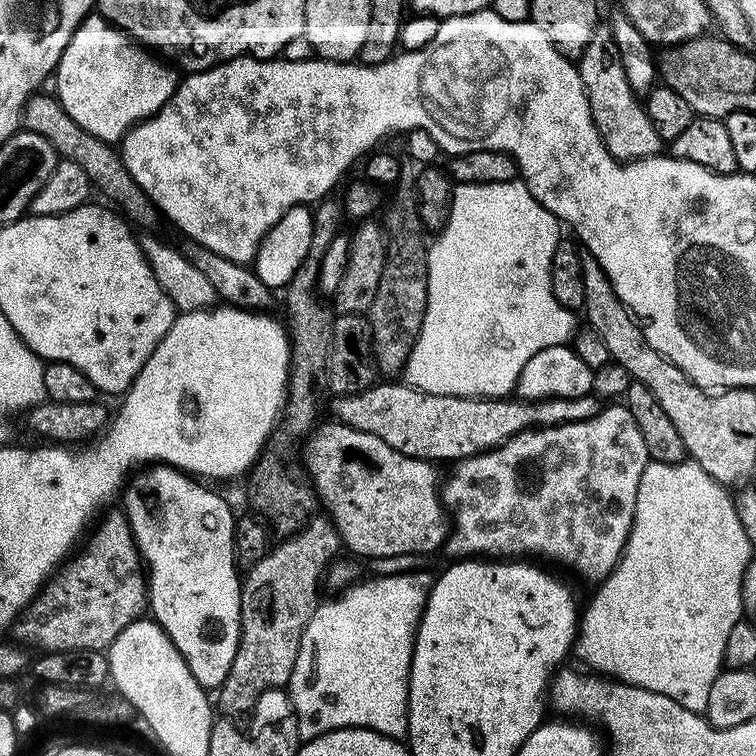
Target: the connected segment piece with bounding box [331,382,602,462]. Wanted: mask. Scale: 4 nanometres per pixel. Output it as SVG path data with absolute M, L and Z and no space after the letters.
M377 382L353 396L337 396L332 412L341 424L382 438L386 446L410 458L437 462L459 462L490 448L497 448L511 436L534 428L557 428L594 418L602 404L595 395L549 396L546 400L519 398L479 399L470 396L439 396L412 388L403 382Z

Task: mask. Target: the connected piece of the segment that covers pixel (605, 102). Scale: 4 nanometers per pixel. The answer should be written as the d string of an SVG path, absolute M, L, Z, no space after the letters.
M598 25L578 59L577 68L587 92L587 100L590 102L595 128L608 153L621 162L659 155L663 151L664 141L654 129L654 124L650 122L647 109L630 90L626 72L619 57L618 46L614 42L613 32L609 25Z

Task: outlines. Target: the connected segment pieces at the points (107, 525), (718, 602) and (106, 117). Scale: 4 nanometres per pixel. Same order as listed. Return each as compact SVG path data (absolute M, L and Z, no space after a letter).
M120 510L111 512L91 529L88 545L87 540L83 545L84 552L77 551L20 613L10 632L17 636L13 637L21 645L29 649L40 648L36 650L41 653L99 652L107 650L126 626L145 615L148 602L146 569L127 516Z
M685 458L681 464L667 464L666 462L651 461L642 470L642 478L638 482L638 502L634 502L634 522L628 535L628 541L624 547L624 553L620 555L620 561L616 563L616 569L600 581L588 609L583 609L578 620L578 631L574 643L574 656L577 656L584 664L589 664L589 669L600 674L607 674L617 681L633 684L636 688L645 688L654 694L666 694L666 698L674 698L686 710L699 712L706 710L706 702L710 702L710 686L714 686L714 678L725 667L724 655L726 654L726 642L730 642L730 630L742 619L744 612L744 599L742 598L742 586L744 585L744 572L749 564L753 563L754 545L750 538L746 538L746 530L742 530L742 522L738 522L736 505L731 495L727 496L725 485L719 484L702 466L698 466L690 458Z
M99 13L85 16L71 36L54 73L56 97L66 114L87 133L119 143L135 124L148 119L173 96L180 76L167 63L149 54Z

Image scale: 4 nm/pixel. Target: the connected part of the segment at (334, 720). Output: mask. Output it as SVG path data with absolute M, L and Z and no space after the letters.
M404 572L401 576L380 576L377 580L353 582L335 593L333 600L319 605L310 618L302 634L298 658L294 662L294 674L288 679L286 691L292 702L292 708L298 718L298 730L304 740L312 740L327 732L336 732L340 728L369 728L380 732L392 740L403 741L408 734L408 667L412 665L412 644L416 640L416 627L420 625L420 615L424 613L424 603L428 600L428 589L434 579L433 573Z

